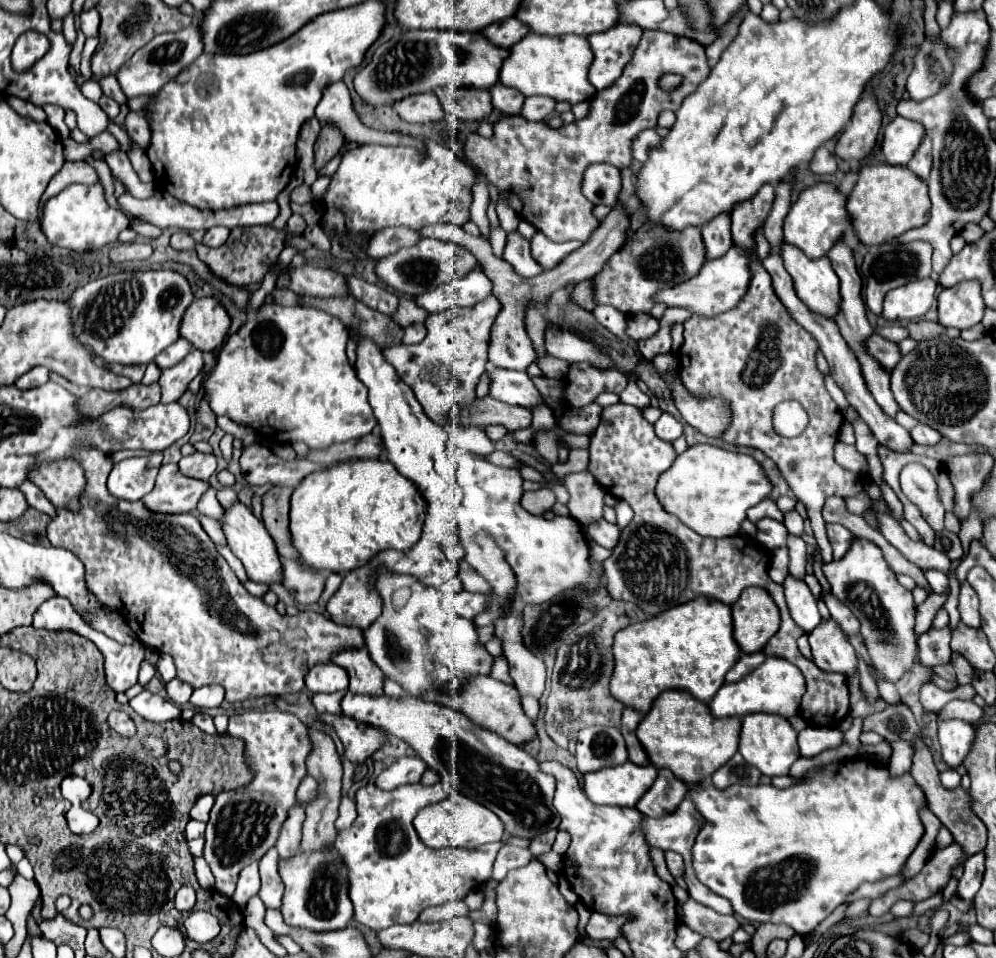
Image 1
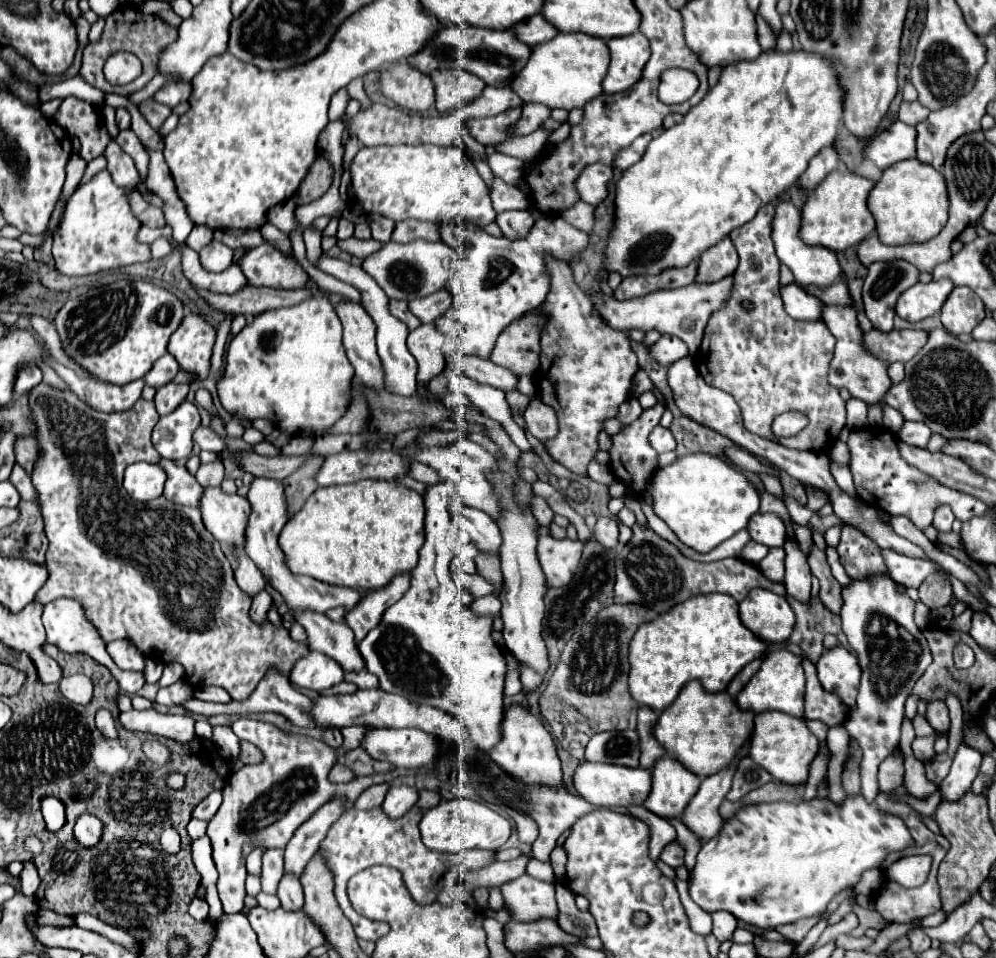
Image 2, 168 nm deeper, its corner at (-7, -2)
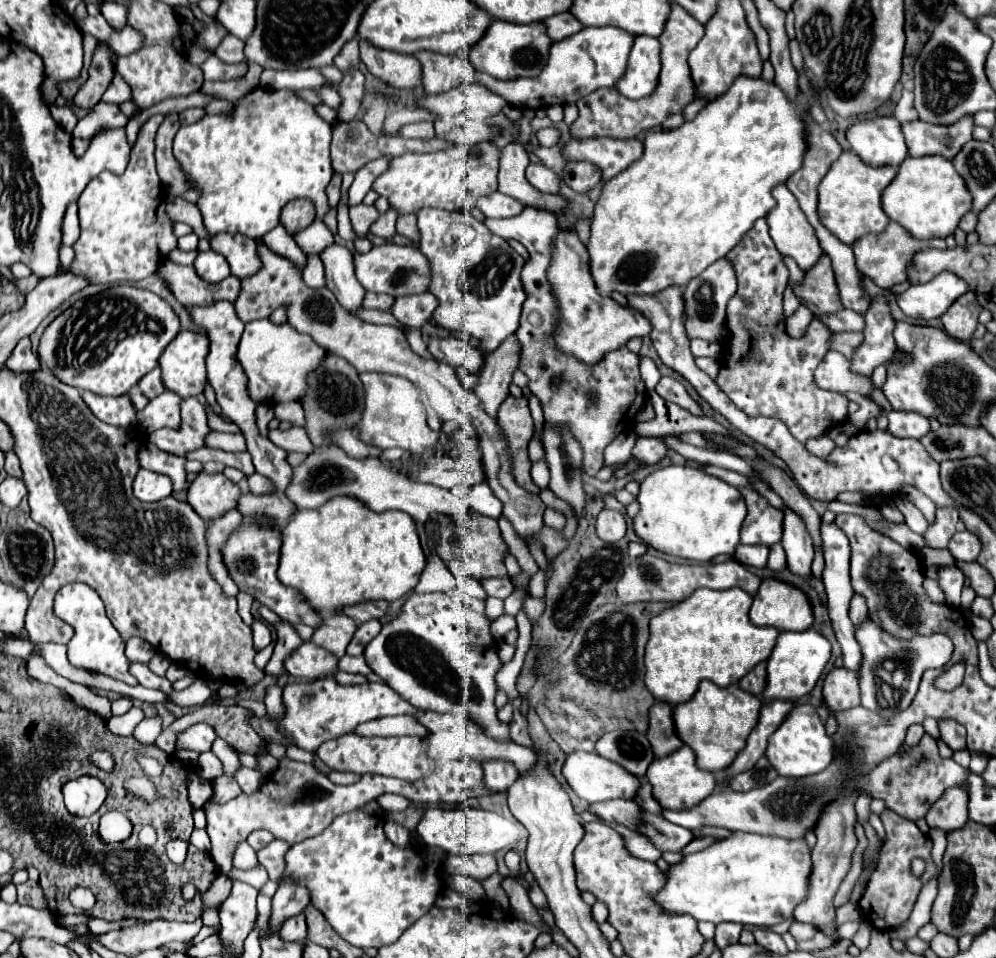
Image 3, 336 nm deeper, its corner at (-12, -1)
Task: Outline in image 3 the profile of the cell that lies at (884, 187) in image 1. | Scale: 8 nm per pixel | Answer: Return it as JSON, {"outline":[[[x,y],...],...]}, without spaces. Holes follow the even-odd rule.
{"outline":[[[922,156],[906,158],[892,184],[882,192],[882,208],[892,222],[898,222],[912,234],[912,238],[932,240],[946,238],[954,234],[960,218],[970,210],[972,198],[964,186],[964,180],[954,170],[950,160],[940,156]]]}

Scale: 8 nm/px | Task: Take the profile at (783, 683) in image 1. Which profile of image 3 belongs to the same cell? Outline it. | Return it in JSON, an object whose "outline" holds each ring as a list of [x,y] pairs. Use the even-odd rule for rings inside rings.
{"outline":[[[808,628],[804,632],[782,632],[768,658],[768,676],[766,676],[766,688],[762,692],[762,702],[764,704],[770,704],[774,700],[798,702],[814,688],[828,658],[830,658],[830,642],[816,630]]]}

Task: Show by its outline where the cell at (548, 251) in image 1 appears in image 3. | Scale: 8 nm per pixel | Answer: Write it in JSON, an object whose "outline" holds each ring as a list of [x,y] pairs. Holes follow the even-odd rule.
{"outline":[[[422,208],[418,212],[420,250],[432,262],[430,292],[440,300],[432,320],[446,330],[476,336],[480,350],[490,354],[502,340],[518,330],[520,308],[526,300],[520,272],[524,258],[508,242],[492,234],[480,220],[466,212]]]}

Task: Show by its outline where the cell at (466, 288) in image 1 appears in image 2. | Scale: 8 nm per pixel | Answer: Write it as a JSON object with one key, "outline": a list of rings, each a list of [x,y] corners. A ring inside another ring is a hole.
{"outline":[[[445,289],[437,291],[435,295],[409,301],[409,311],[421,323],[433,323],[439,315],[443,315],[443,311],[447,311],[447,307],[451,307],[451,295],[447,295]]]}

